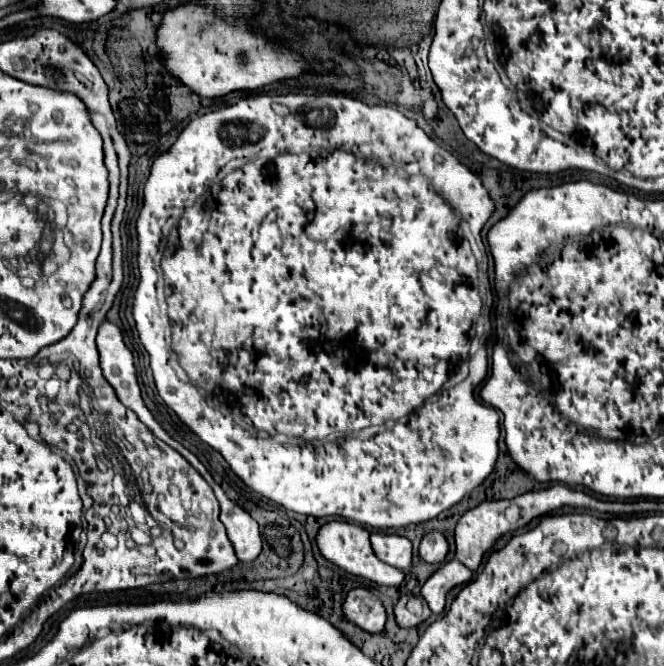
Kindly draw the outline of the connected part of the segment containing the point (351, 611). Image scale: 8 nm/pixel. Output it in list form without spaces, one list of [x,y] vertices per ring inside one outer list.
[[[352,589],[344,601],[346,619],[370,633],[382,633],[386,625],[386,609],[382,601],[368,589]]]

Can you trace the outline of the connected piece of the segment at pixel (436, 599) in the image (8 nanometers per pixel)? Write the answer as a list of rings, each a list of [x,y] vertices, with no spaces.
[[[452,559],[444,563],[422,587],[422,597],[428,601],[428,607],[432,613],[442,613],[446,605],[446,595],[450,593],[452,587],[468,583],[472,579],[472,571],[464,567],[458,559]]]

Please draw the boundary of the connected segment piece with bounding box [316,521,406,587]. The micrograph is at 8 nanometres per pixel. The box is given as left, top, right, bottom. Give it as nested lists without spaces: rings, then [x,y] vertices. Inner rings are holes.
[[[330,521],[326,523],[320,531],[318,531],[318,547],[320,547],[320,553],[334,565],[338,565],[340,569],[356,575],[356,577],[364,577],[368,581],[374,581],[378,585],[400,585],[406,577],[406,571],[400,571],[398,567],[392,567],[392,565],[386,565],[384,561],[380,561],[376,557],[376,553],[372,551],[372,545],[370,545],[370,533],[356,525],[356,523],[344,523],[344,521]]]

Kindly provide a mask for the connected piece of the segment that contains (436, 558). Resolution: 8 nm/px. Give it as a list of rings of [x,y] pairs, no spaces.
[[[430,531],[420,543],[420,557],[426,563],[442,563],[450,551],[450,545],[440,531]]]

